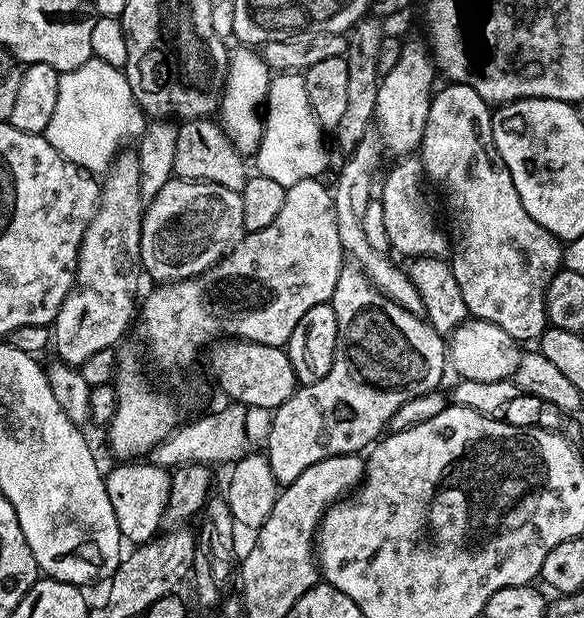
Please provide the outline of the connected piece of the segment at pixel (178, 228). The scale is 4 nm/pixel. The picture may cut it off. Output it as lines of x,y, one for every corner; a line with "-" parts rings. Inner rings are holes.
172,177
143,212
139,258
142,270
156,284
197,277
242,241
244,225
240,192
225,189
225,185

